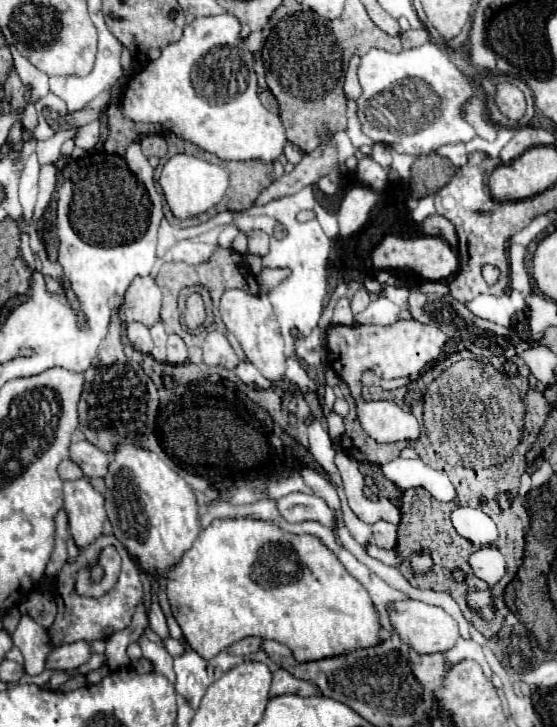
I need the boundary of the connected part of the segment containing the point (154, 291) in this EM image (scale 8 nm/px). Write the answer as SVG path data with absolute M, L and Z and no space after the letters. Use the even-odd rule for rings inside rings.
M152 277L134 279L124 295L126 323L140 321L152 327L156 321L160 321L160 303L162 303L162 293Z

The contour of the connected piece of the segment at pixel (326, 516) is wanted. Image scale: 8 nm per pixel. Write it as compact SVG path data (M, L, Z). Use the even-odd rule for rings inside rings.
M290 493L276 499L278 513L290 521L318 521L326 527L334 527L334 511L324 503L324 499L308 493Z

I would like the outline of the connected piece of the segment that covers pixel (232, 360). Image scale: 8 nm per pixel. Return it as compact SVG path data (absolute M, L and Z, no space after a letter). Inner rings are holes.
M210 331L204 339L204 363L206 365L224 365L226 369L234 369L240 359L234 353L224 333Z

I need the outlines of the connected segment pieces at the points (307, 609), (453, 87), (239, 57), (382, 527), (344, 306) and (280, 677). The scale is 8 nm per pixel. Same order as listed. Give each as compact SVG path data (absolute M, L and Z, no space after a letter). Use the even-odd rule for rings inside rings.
M216 519L212 521L212 525L208 525L198 539L194 541L194 545L184 553L182 563L178 567L174 567L168 575L166 575L168 583L166 585L166 595L174 613L174 619L178 621L184 639L188 641L188 645L198 651L204 659L212 659L214 655L218 655L220 651L228 649L232 643L244 639L244 637L260 637L260 639L274 639L278 643L284 643L292 649L294 659L298 663L308 663L308 661L318 661L318 659L326 659L326 657L338 657L338 655L346 655L350 651L356 649L368 649L368 647L376 647L380 645L380 619L378 613L374 609L374 605L370 603L370 595L366 595L366 589L342 567L342 563L338 563L336 555L320 543L320 539L314 539L312 535L290 535L280 531L276 525L268 523L268 521L258 521L258 519Z
M432 41L414 49L402 49L402 51L370 49L360 59L358 79L362 85L362 95L356 99L358 119L362 125L362 131L374 143L386 143L398 153L408 153L416 157L416 155L436 151L442 145L466 143L472 137L476 137L474 127L468 125L462 115L462 107L476 93L476 85L448 59L444 49L440 49L440 45Z
M230 13L198 17L186 25L180 41L170 43L156 61L150 61L130 79L120 109L126 119L136 123L160 123L176 137L190 141L224 161L274 161L282 155L288 141L280 115L270 113L258 99L254 55L248 51L246 41L240 39L240 21Z
M378 521L378 523L374 523L374 525L372 525L374 543L376 543L378 547L382 547L382 549L394 549L396 539L398 539L396 531L398 531L398 527L392 525L392 523L388 523L388 521Z
M340 299L334 307L334 317L332 317L334 325L354 325L354 315L350 307L348 299Z
M278 669L272 675L270 697L278 697L278 695L286 695L286 693L294 693L300 697L312 697L312 695L318 695L318 689L310 681L296 679L286 669Z

